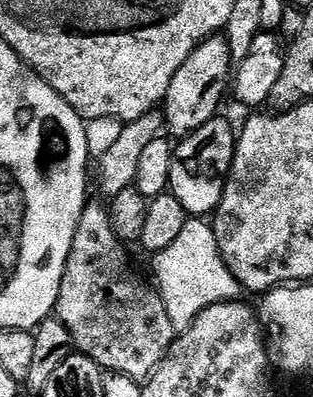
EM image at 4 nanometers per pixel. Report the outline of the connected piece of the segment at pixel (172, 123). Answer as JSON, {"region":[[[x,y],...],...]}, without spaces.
{"region":[[[226,37],[207,38],[193,48],[193,52],[177,68],[173,80],[169,80],[169,92],[163,97],[161,113],[168,131],[176,134],[176,139],[189,137],[201,124],[207,124],[220,113],[219,105],[223,102],[223,93],[228,93],[229,83],[233,78],[233,63]]]}

